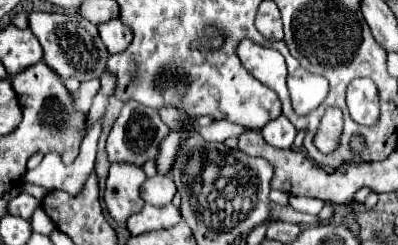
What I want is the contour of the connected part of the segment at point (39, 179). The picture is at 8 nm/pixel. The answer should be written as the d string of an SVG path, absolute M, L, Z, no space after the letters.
M97 122L85 136L85 140L81 144L81 152L71 166L65 166L61 162L59 154L49 152L35 170L27 170L23 174L17 190L23 192L25 184L35 184L35 186L43 186L47 190L63 190L73 196L77 192L81 192L81 188L85 188L85 180L93 172L99 134L101 134L101 124Z

